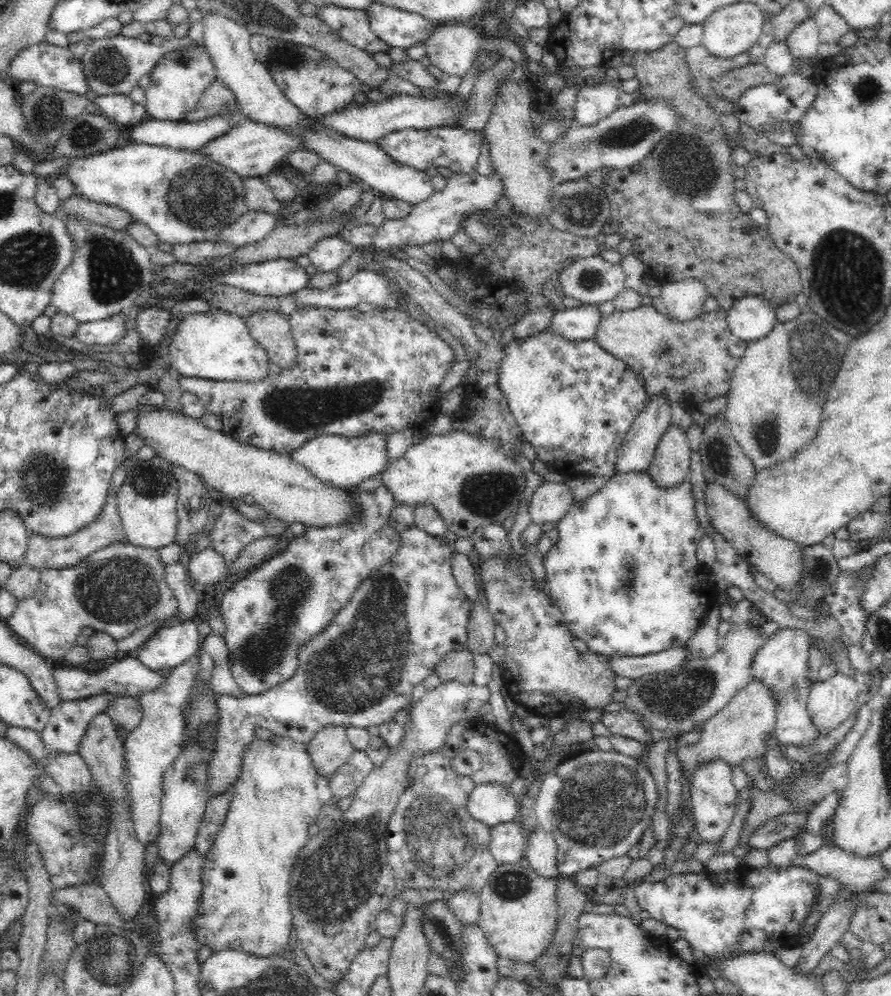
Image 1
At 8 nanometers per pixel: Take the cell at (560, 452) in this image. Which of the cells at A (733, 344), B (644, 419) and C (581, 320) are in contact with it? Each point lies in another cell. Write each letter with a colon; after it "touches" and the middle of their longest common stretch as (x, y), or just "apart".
A: touches (627, 366)
B: touches (626, 434)
C: touches (567, 338)

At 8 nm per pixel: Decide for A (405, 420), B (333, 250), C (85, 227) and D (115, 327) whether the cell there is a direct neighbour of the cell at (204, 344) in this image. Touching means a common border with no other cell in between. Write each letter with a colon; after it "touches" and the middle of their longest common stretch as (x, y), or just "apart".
A: touches (223, 380)
B: apart
C: apart
D: apart

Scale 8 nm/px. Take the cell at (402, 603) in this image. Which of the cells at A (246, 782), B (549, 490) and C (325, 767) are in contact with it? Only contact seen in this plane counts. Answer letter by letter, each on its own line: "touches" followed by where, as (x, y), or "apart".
A: touches (243, 759)
B: apart
C: touches (323, 727)

